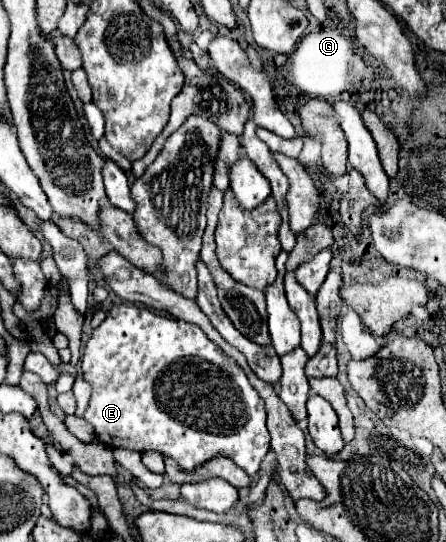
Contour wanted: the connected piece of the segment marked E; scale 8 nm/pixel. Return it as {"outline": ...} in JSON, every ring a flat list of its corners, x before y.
{"outline":[[132,303,114,305,86,341,82,373,92,385,92,397,84,419,94,427,96,439,112,449,134,451,134,445,140,445,140,449,136,449,138,453,150,449,160,451,162,455,176,459,184,471,192,471,208,459,222,455,232,459,250,477,258,473,260,461,270,449,266,409,260,395,234,359,214,345,200,327]]}

